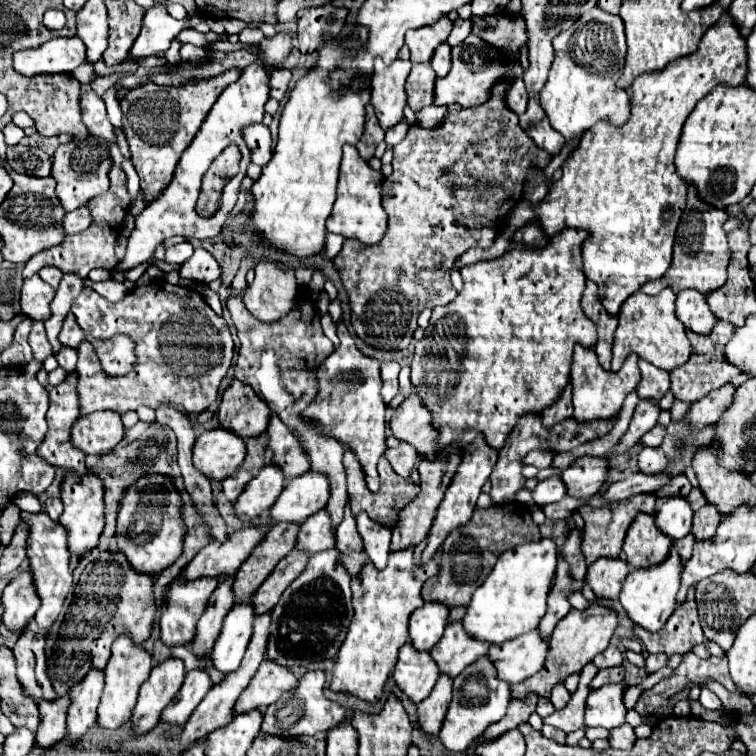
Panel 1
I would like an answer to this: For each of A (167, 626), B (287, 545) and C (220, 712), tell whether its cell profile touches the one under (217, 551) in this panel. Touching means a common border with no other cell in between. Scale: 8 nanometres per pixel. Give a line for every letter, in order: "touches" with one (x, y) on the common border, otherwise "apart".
A: touches (199, 578)
B: touches (250, 554)
C: apart

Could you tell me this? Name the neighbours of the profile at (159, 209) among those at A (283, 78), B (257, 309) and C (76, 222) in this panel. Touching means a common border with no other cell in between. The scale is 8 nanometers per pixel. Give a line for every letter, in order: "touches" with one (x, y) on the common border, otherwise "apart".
A: touches (268, 86)
B: apart
C: apart

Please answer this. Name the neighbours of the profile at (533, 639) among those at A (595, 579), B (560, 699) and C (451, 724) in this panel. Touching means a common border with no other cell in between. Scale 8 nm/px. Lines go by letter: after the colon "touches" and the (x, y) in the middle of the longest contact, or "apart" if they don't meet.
A: apart
B: apart
C: touches (496, 672)

